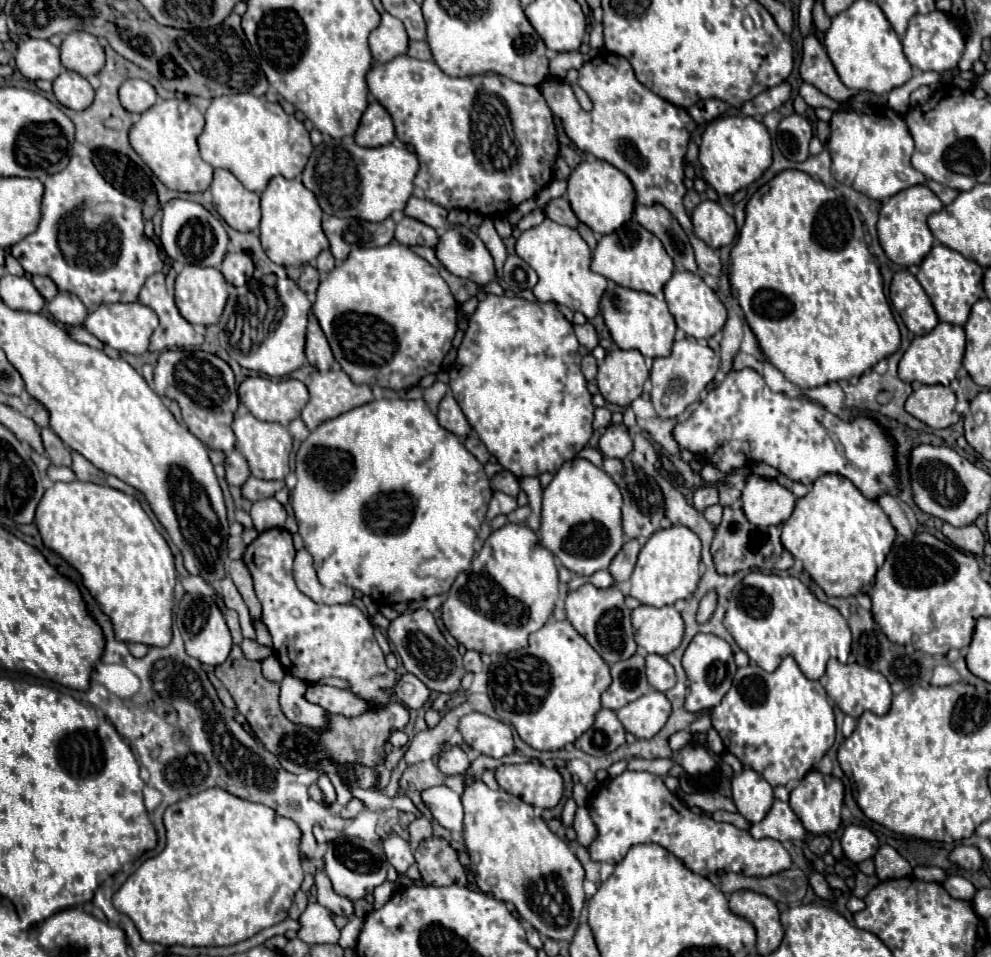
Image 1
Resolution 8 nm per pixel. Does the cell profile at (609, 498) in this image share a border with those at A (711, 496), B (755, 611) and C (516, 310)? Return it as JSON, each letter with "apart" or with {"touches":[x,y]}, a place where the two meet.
{"A":"apart","B":"apart","C":{"touches":[563,463]}}

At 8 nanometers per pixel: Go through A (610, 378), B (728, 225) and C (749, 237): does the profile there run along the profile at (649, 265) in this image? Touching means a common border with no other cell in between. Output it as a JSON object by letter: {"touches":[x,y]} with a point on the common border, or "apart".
{"A":"apart","B":"apart","C":"apart"}

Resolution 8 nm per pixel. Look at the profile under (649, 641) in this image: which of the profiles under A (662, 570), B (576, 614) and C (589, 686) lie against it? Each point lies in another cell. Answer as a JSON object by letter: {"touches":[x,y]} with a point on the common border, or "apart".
{"A":{"touches":[651,605]},"B":{"touches":[633,631]},"C":"apart"}

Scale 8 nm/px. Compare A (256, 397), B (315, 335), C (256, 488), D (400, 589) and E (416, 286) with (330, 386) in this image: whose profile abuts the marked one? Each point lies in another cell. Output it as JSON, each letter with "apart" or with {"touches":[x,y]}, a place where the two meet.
{"A":{"touches":[308,397]},"B":{"touches":[320,370]},"C":"apart","D":{"touches":[343,412]},"E":{"touches":[355,382]}}

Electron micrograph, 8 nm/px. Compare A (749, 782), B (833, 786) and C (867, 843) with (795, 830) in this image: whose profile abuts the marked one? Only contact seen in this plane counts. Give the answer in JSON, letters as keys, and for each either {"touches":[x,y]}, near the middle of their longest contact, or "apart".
{"A":{"touches":[765,815]},"B":{"touches":[799,818]},"C":"apart"}

